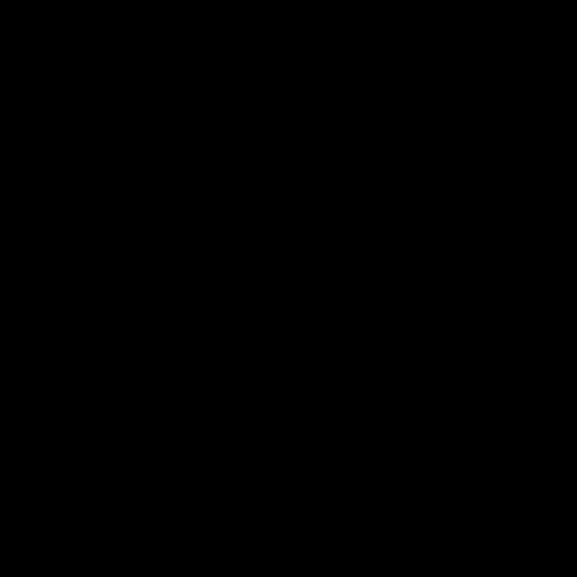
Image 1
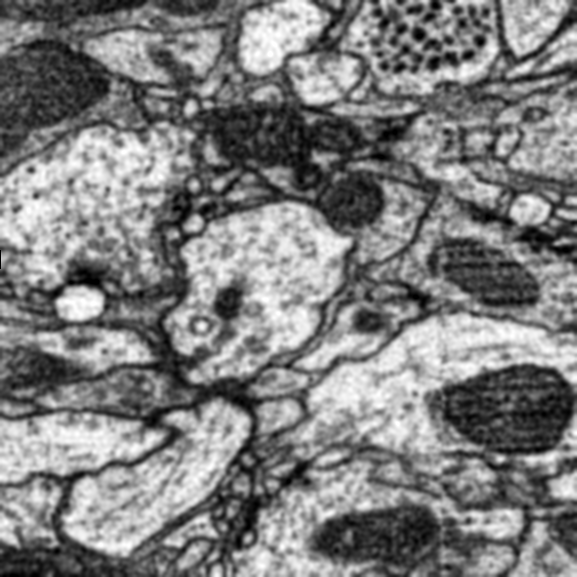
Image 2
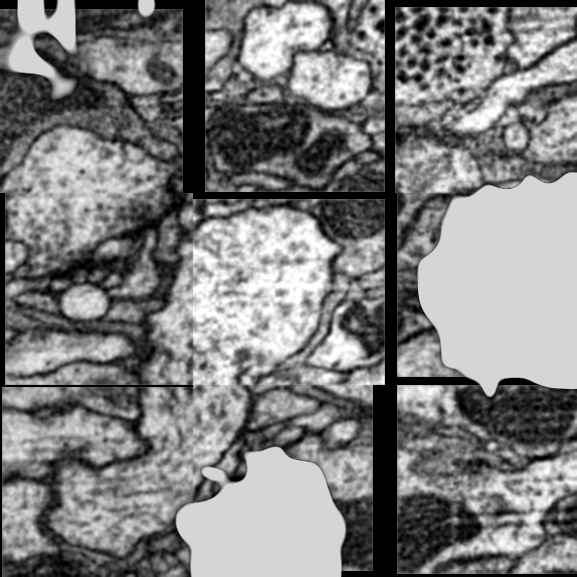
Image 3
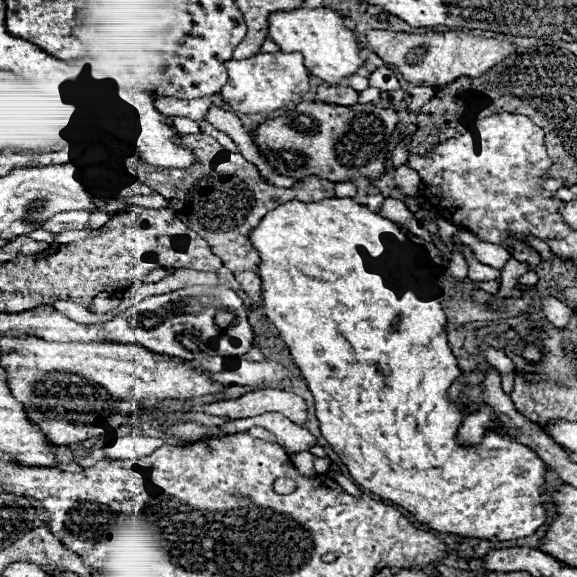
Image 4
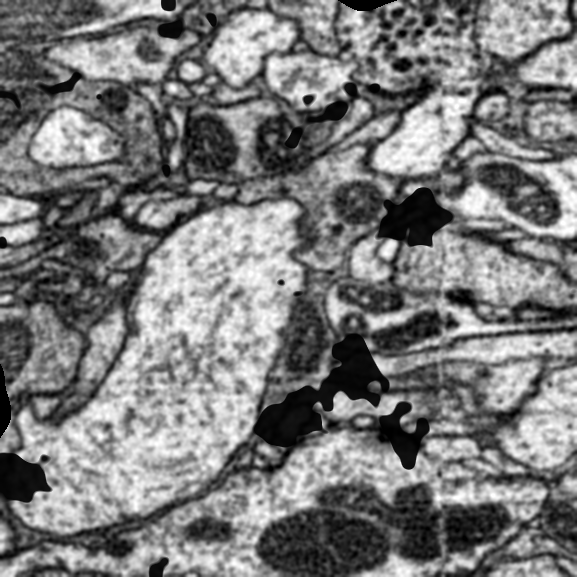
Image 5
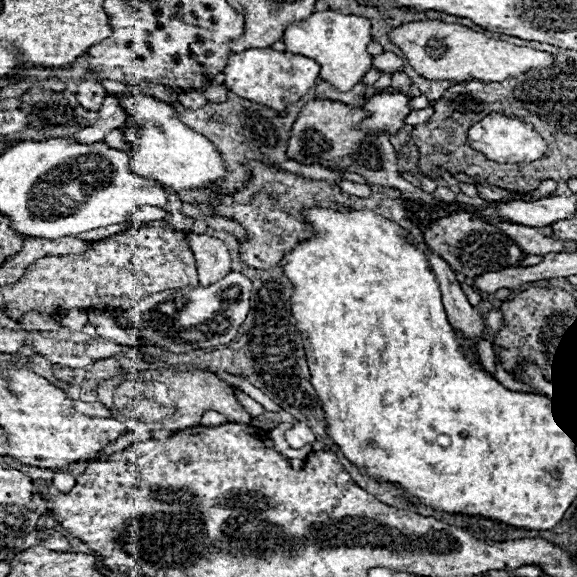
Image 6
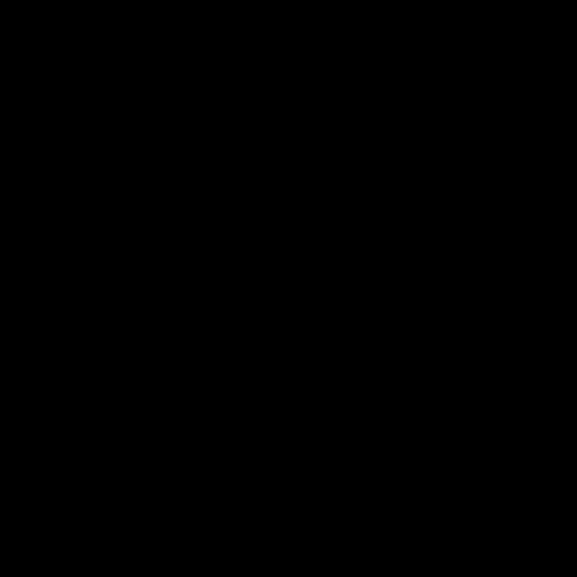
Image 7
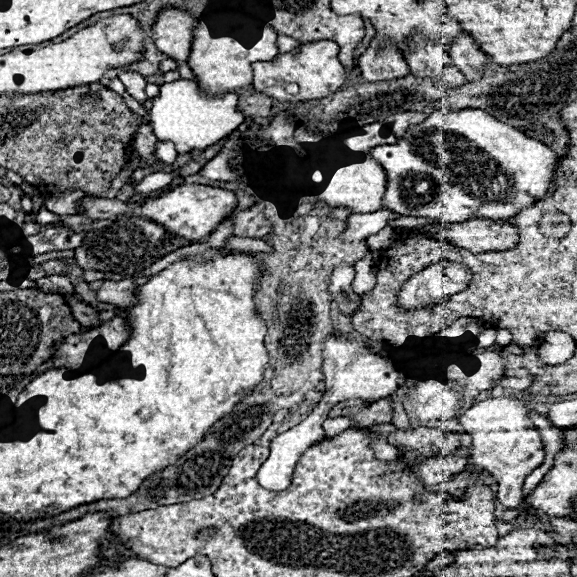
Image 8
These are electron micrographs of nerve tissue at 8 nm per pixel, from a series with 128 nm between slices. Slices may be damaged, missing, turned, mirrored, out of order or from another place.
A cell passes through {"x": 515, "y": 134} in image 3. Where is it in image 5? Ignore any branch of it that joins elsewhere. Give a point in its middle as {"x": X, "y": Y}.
{"x": 495, "y": 107}

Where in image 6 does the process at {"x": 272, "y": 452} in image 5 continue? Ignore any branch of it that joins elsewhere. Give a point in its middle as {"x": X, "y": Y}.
{"x": 300, "y": 435}

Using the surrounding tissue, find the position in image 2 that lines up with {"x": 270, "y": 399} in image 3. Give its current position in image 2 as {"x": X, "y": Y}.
{"x": 282, "y": 405}

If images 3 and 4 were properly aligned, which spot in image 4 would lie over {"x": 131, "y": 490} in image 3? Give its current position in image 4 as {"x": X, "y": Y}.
{"x": 446, "y": 488}

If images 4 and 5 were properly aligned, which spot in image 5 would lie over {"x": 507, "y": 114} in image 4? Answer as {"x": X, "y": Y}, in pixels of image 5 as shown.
{"x": 69, "y": 114}

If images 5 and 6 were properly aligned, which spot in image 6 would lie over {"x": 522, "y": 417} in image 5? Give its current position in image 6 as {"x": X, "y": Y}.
{"x": 54, "y": 417}

